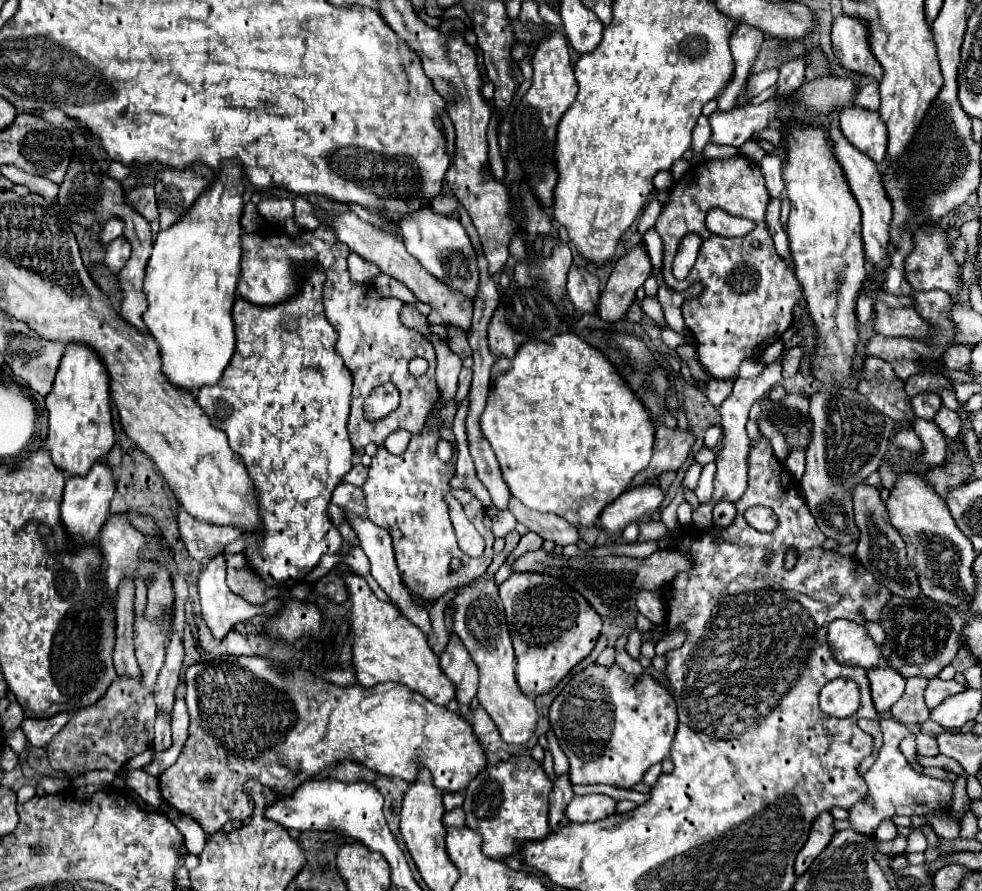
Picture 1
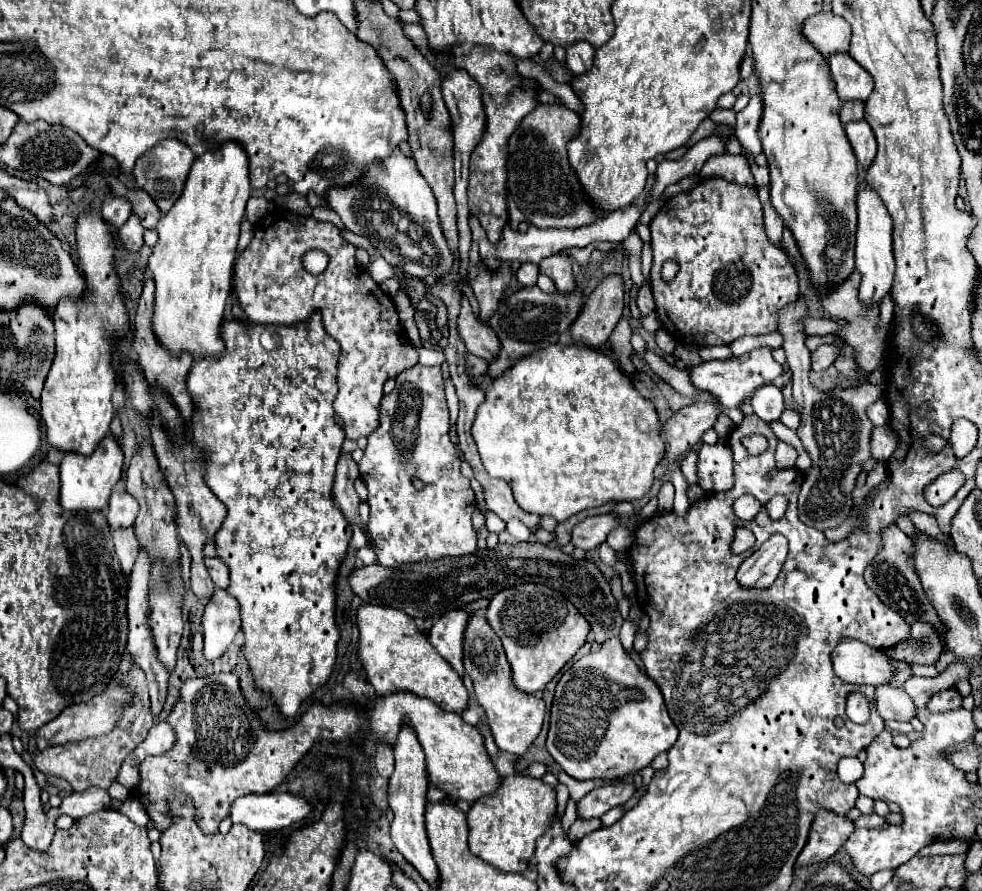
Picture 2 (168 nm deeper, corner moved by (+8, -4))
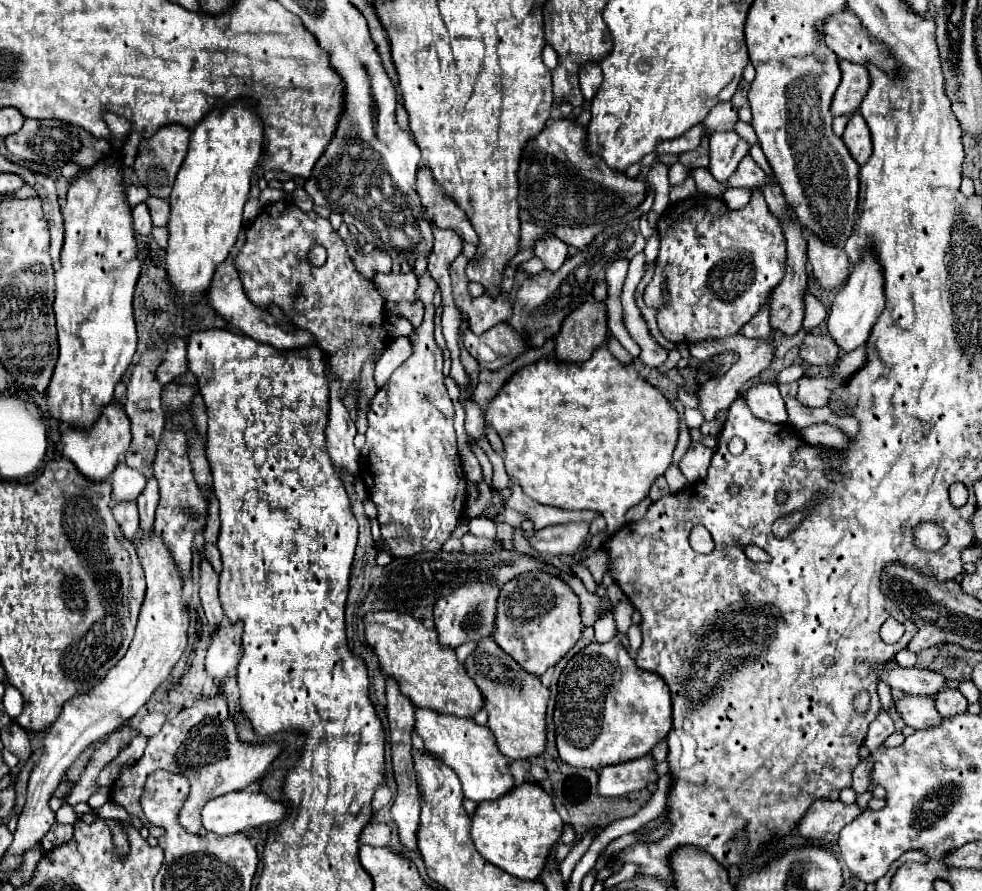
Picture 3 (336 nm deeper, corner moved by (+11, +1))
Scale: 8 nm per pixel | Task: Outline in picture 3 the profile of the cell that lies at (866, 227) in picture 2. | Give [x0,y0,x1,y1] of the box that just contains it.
[828,250,884,352]

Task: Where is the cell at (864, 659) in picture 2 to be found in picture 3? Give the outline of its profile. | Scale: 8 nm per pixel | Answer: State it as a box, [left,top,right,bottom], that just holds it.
[880,662,946,696]

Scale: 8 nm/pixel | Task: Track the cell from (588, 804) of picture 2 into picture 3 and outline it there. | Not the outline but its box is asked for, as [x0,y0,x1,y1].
[598,754,658,796]

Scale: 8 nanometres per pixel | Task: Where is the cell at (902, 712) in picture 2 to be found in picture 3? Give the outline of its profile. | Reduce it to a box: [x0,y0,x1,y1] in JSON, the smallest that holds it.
[896,694,942,730]

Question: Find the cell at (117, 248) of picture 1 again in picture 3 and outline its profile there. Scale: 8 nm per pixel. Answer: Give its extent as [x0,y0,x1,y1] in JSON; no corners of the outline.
[132,202,154,236]

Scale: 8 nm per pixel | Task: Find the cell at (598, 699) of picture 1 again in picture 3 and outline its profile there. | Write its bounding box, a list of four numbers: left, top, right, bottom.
[554,638,672,770]

